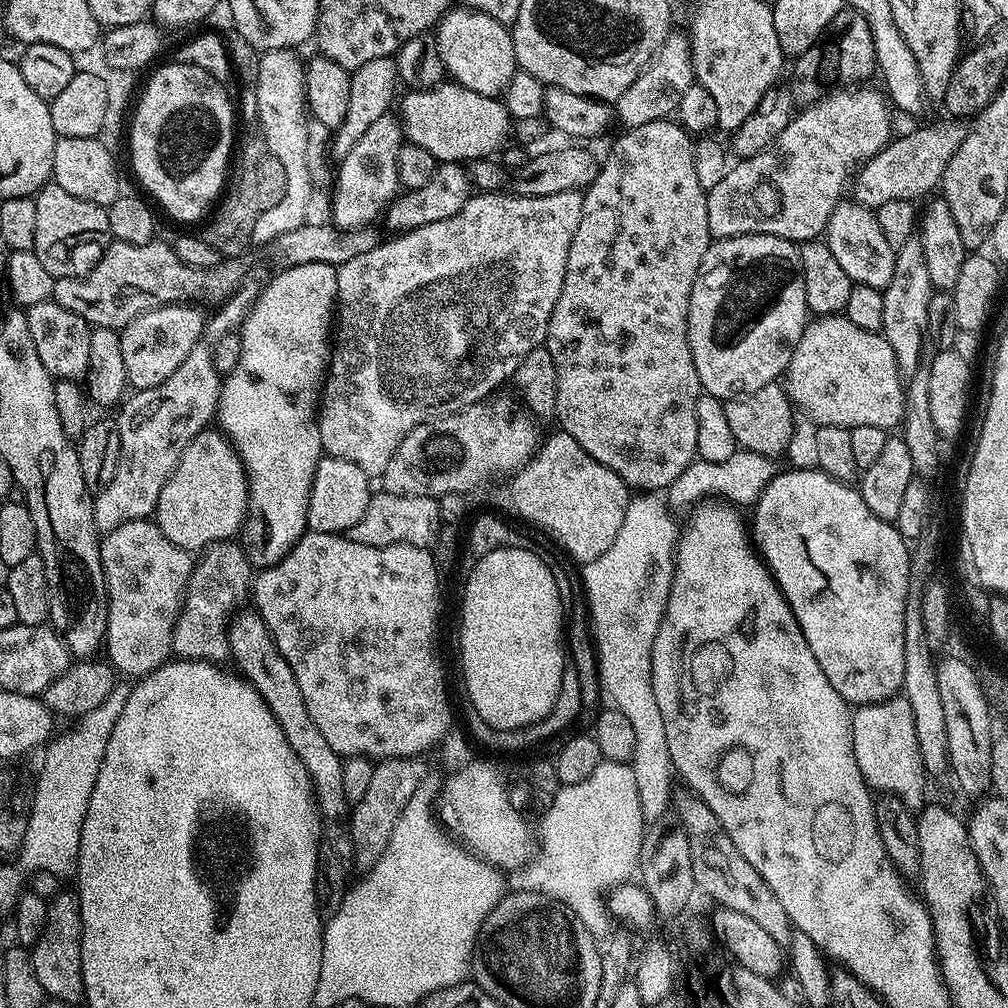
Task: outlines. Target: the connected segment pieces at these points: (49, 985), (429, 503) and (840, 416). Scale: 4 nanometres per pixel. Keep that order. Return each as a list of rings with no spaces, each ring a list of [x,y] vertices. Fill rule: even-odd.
[[[62,890],[48,901],[46,930],[42,930],[42,938],[38,938],[38,942],[30,948],[34,974],[38,974],[38,982],[42,982],[45,997],[61,1000],[70,1006],[85,1003],[80,953],[81,934],[80,897],[75,891]]]
[[[383,490],[369,495],[366,514],[349,528],[346,535],[362,546],[390,546],[391,544],[409,544],[419,548],[435,545],[442,523],[439,516],[439,499],[434,496],[403,496],[390,494]]]
[[[833,314],[830,316],[822,316],[813,319],[804,327],[802,338],[796,344],[796,349],[792,352],[792,357],[788,363],[788,370],[786,373],[786,391],[789,400],[792,401],[795,411],[797,413],[805,412],[810,419],[813,420],[813,425],[819,426],[825,424],[826,426],[842,426],[843,428],[857,428],[858,426],[878,426],[885,430],[892,430],[892,428],[901,423],[903,419],[904,408],[904,387],[902,385],[902,374],[897,370],[896,359],[894,358],[894,350],[890,350],[890,342],[886,342],[886,338],[879,331],[871,332],[868,329],[863,329],[856,326],[854,322],[847,319],[844,314]]]

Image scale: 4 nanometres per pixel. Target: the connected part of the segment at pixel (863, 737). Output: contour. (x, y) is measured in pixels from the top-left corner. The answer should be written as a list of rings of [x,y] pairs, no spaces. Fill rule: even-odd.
[[[897,694],[890,700],[883,700],[877,704],[861,704],[853,711],[852,714],[852,729],[854,730],[854,758],[858,758],[858,770],[862,774],[864,783],[868,785],[869,789],[876,794],[887,794],[889,796],[896,796],[897,799],[903,802],[907,808],[919,810],[924,807],[926,797],[924,791],[928,788],[930,777],[924,771],[924,763],[922,762],[922,750],[918,750],[918,730],[914,730],[914,710],[910,710],[910,702],[904,699],[903,695]]]

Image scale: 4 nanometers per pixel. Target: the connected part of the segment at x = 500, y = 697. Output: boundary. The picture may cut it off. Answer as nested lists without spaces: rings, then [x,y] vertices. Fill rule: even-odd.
[[[499,548],[491,554],[479,557],[475,561],[472,573],[464,584],[464,601],[460,604],[460,668],[464,671],[464,688],[468,691],[468,700],[472,703],[471,711],[491,728],[514,730],[537,724],[552,713],[552,708],[558,698],[558,690],[562,682],[564,665],[566,663],[566,648],[564,652],[564,600],[560,597],[560,584],[554,573],[548,569],[548,564],[532,548]]]

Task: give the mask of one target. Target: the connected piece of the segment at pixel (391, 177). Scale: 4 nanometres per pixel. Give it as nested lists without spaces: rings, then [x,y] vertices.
[[[389,114],[378,118],[378,122],[366,129],[366,134],[362,134],[362,138],[358,138],[358,142],[354,142],[354,146],[350,146],[348,152],[343,153],[344,160],[334,172],[334,187],[332,192],[332,216],[331,223],[337,228],[366,228],[375,225],[376,219],[385,215],[386,209],[396,199],[401,191],[400,179],[398,178],[398,154],[400,148],[406,143],[404,130],[399,119],[394,118],[395,115]]]

